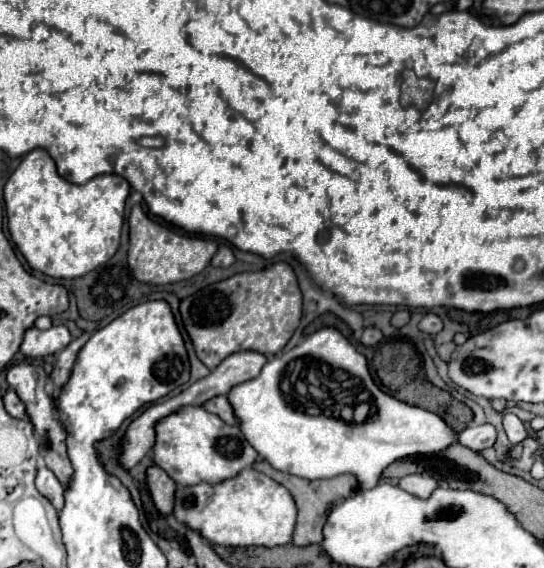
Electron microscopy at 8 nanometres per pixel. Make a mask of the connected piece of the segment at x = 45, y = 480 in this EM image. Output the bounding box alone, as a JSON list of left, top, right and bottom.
[35,467,65,511]

